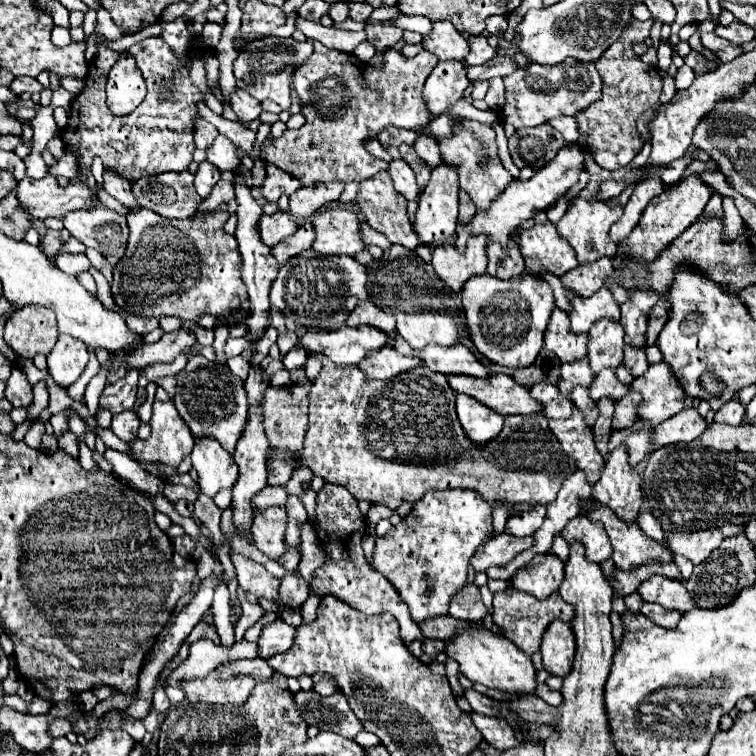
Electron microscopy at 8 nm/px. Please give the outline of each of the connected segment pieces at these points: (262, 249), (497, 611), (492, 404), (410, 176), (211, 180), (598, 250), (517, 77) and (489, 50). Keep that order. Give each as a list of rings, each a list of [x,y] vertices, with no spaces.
[[[236,177],[234,179],[234,185],[236,185],[236,201],[238,201],[238,211],[236,211],[236,215],[238,215],[238,227],[236,227],[236,235],[234,237],[238,241],[238,251],[240,251],[240,257],[242,257],[240,273],[244,277],[244,283],[246,283],[246,289],[248,289],[248,297],[250,297],[250,317],[246,319],[246,327],[248,327],[248,335],[246,337],[250,341],[250,347],[242,353],[242,357],[250,363],[252,355],[258,351],[260,337],[270,327],[270,321],[268,321],[270,299],[268,299],[268,295],[270,295],[270,287],[272,287],[272,281],[278,275],[280,265],[276,263],[276,259],[272,259],[270,247],[266,247],[260,241],[260,235],[258,235],[258,219],[262,217],[260,205],[250,195],[250,189],[244,185],[244,179],[242,177]]]
[[[508,587],[506,591],[494,595],[494,613],[492,613],[492,617],[494,617],[494,623],[502,629],[504,637],[510,637],[512,643],[516,643],[516,647],[520,647],[526,655],[534,655],[538,651],[538,645],[542,641],[542,635],[544,635],[546,627],[554,619],[572,621],[574,619],[574,609],[572,609],[572,605],[568,605],[560,597],[558,591],[552,593],[548,599],[538,601],[528,593],[516,591],[514,587]]]
[[[448,375],[446,379],[448,379],[448,385],[456,393],[464,393],[464,395],[476,399],[478,403],[490,407],[492,411],[500,413],[500,415],[528,415],[528,413],[542,411],[542,405],[530,397],[530,389],[518,385],[510,375],[490,375],[488,379],[476,379],[470,375]]]
[[[392,159],[388,165],[390,165],[388,173],[394,181],[394,189],[408,201],[418,199],[420,187],[416,185],[416,177],[414,177],[414,171],[410,169],[410,165],[404,159]]]
[[[208,161],[200,163],[200,167],[194,175],[194,187],[196,187],[198,195],[202,199],[206,199],[218,179],[220,179],[220,171],[216,171],[216,167],[212,167],[212,163],[208,163]]]
[[[594,175],[592,181],[588,183],[588,187],[578,195],[578,199],[572,203],[572,207],[566,211],[566,215],[562,217],[562,221],[556,225],[556,231],[560,233],[560,237],[564,237],[568,241],[568,245],[576,251],[576,259],[578,263],[590,263],[596,261],[600,257],[614,257],[618,245],[610,239],[608,231],[612,227],[612,223],[616,223],[616,219],[620,219],[622,215],[622,207],[608,207],[606,201],[588,201],[600,185],[600,177]]]
[[[566,59],[560,65],[542,67],[530,65],[504,77],[506,105],[502,109],[502,121],[520,127],[536,127],[560,115],[578,115],[584,107],[592,105],[602,95],[602,79],[592,63]]]
[[[470,35],[468,45],[470,45],[470,53],[466,59],[468,65],[484,65],[488,59],[492,59],[496,55],[494,47],[490,47],[486,37],[482,37],[482,35],[476,35],[476,37]]]

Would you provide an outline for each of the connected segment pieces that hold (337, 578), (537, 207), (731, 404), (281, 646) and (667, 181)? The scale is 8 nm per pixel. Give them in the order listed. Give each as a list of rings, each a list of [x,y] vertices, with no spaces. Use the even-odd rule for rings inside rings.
[[[326,483],[324,489],[316,497],[316,535],[320,543],[324,545],[324,563],[312,573],[310,581],[310,593],[324,599],[326,595],[332,595],[350,607],[356,607],[364,615],[376,615],[376,613],[392,613],[400,623],[400,637],[404,643],[412,643],[414,639],[422,639],[420,627],[412,623],[412,617],[408,615],[406,603],[400,599],[400,595],[394,591],[394,587],[376,573],[362,551],[362,539],[366,535],[366,519],[358,511],[358,501],[350,495],[346,487],[330,485]]]
[[[578,145],[572,147],[562,147],[556,157],[552,159],[552,163],[546,163],[546,167],[538,169],[536,175],[530,181],[512,181],[504,193],[500,195],[500,199],[492,201],[492,207],[488,207],[488,211],[476,211],[476,215],[472,217],[472,221],[468,223],[458,223],[458,231],[456,231],[456,239],[452,241],[452,245],[458,251],[464,251],[466,247],[466,239],[472,235],[486,235],[492,241],[506,245],[508,237],[512,237],[512,231],[518,231],[518,227],[522,225],[522,221],[532,219],[534,213],[538,211],[546,211],[548,207],[552,207],[558,197],[562,197],[580,177],[582,171],[586,171],[584,167],[584,151]]]
[[[732,399],[732,401],[728,401],[728,403],[714,415],[714,421],[716,421],[716,423],[728,423],[728,425],[738,427],[738,425],[742,423],[742,415],[744,415],[744,407],[740,405],[738,399]]]
[[[274,621],[270,625],[262,627],[262,633],[258,637],[258,657],[260,659],[270,659],[276,653],[284,653],[292,647],[296,627],[290,627],[284,621]]]
[[[690,147],[688,151],[686,151],[686,155],[684,155],[684,159],[678,159],[678,161],[672,161],[672,163],[668,163],[668,165],[664,165],[660,171],[658,171],[658,177],[660,177],[660,181],[664,183],[664,185],[672,185],[672,183],[678,183],[680,181],[680,177],[682,177],[682,173],[684,173],[684,169],[690,165],[690,161],[692,161],[692,157],[690,157],[690,153],[692,151],[696,151],[694,147]]]

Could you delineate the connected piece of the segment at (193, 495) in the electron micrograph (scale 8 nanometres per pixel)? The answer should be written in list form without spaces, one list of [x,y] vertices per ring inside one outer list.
[[[165,484],[162,495],[172,502],[184,499],[194,503],[197,498],[197,492],[193,489],[175,484]]]

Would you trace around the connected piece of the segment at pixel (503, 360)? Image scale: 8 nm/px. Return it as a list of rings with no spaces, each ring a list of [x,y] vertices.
[[[478,275],[464,283],[462,311],[472,345],[490,363],[506,365],[512,369],[530,367],[544,345],[544,331],[556,309],[550,285],[544,279],[524,275],[520,279],[496,279]]]

